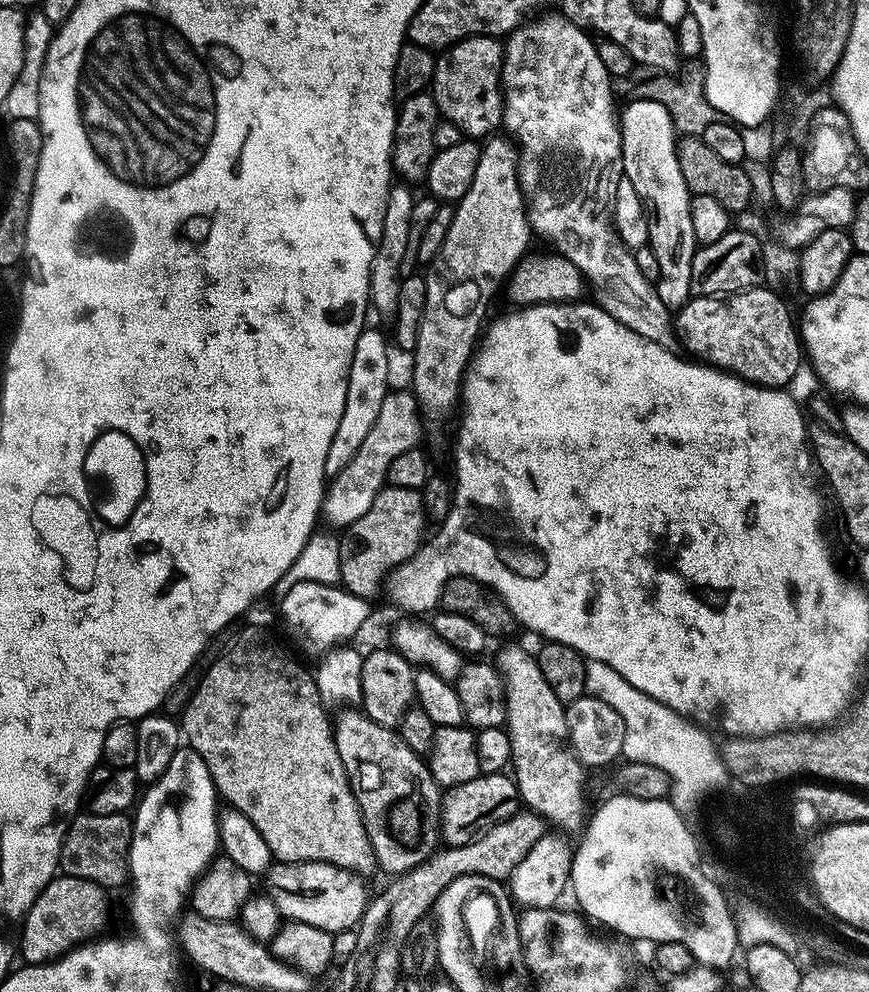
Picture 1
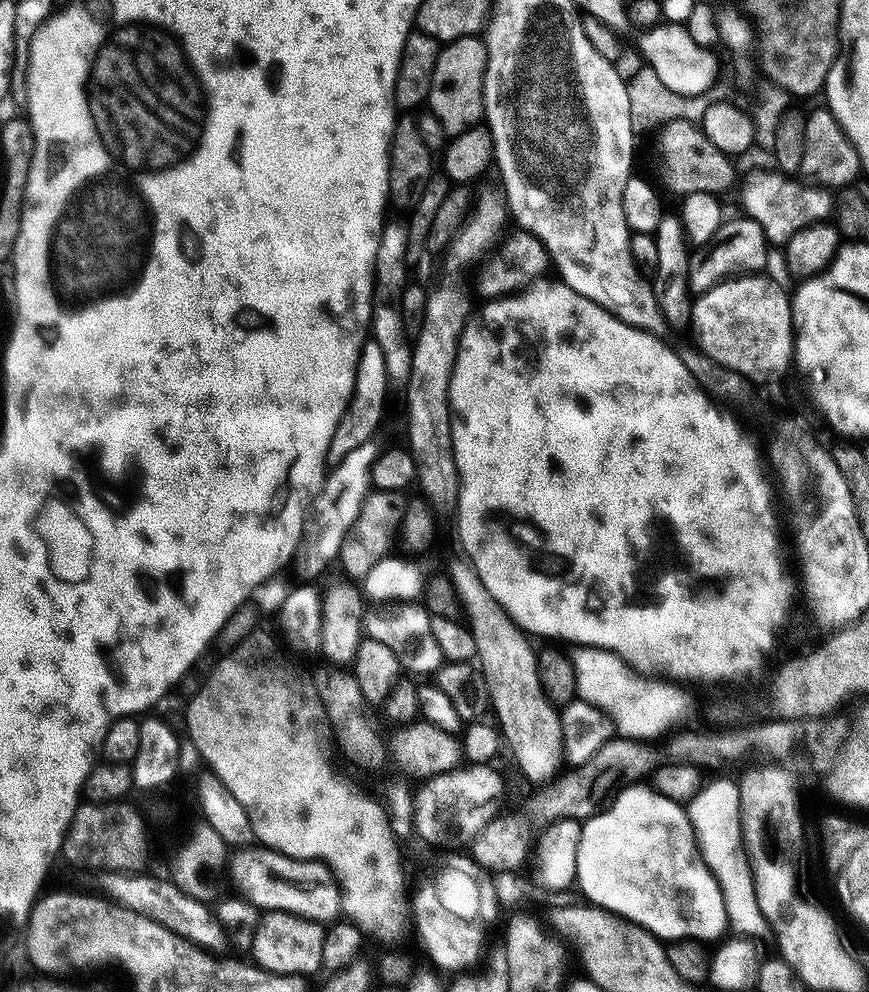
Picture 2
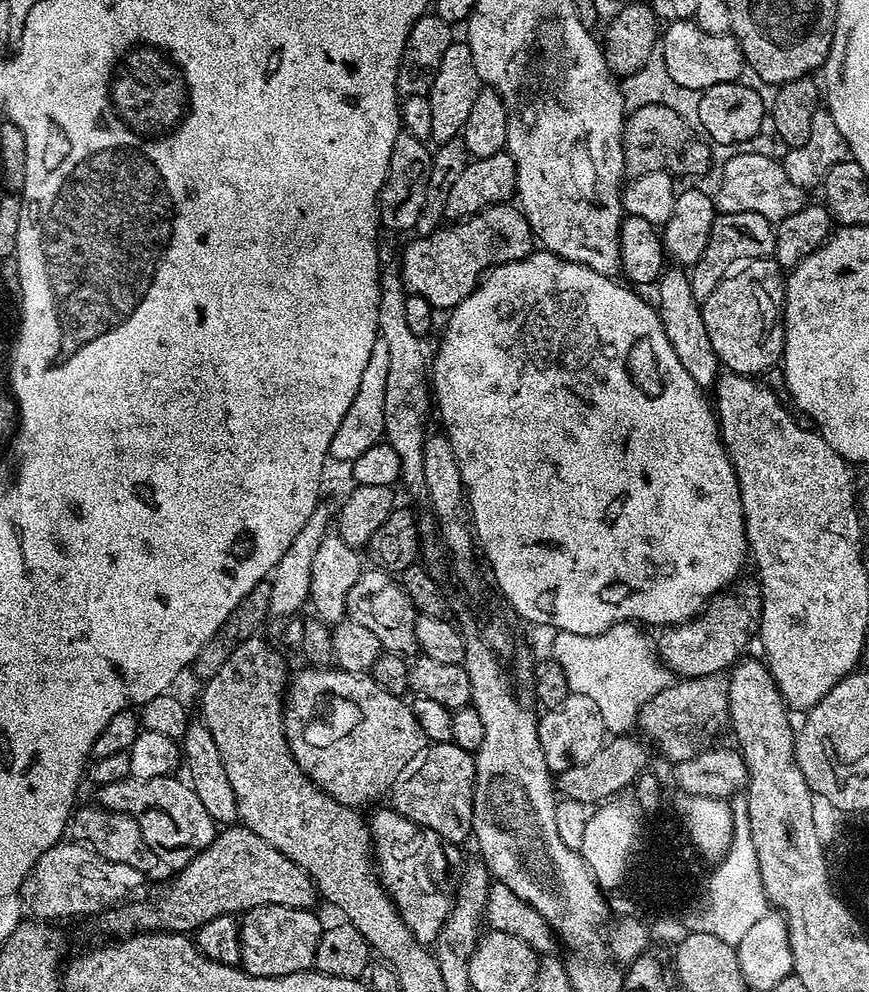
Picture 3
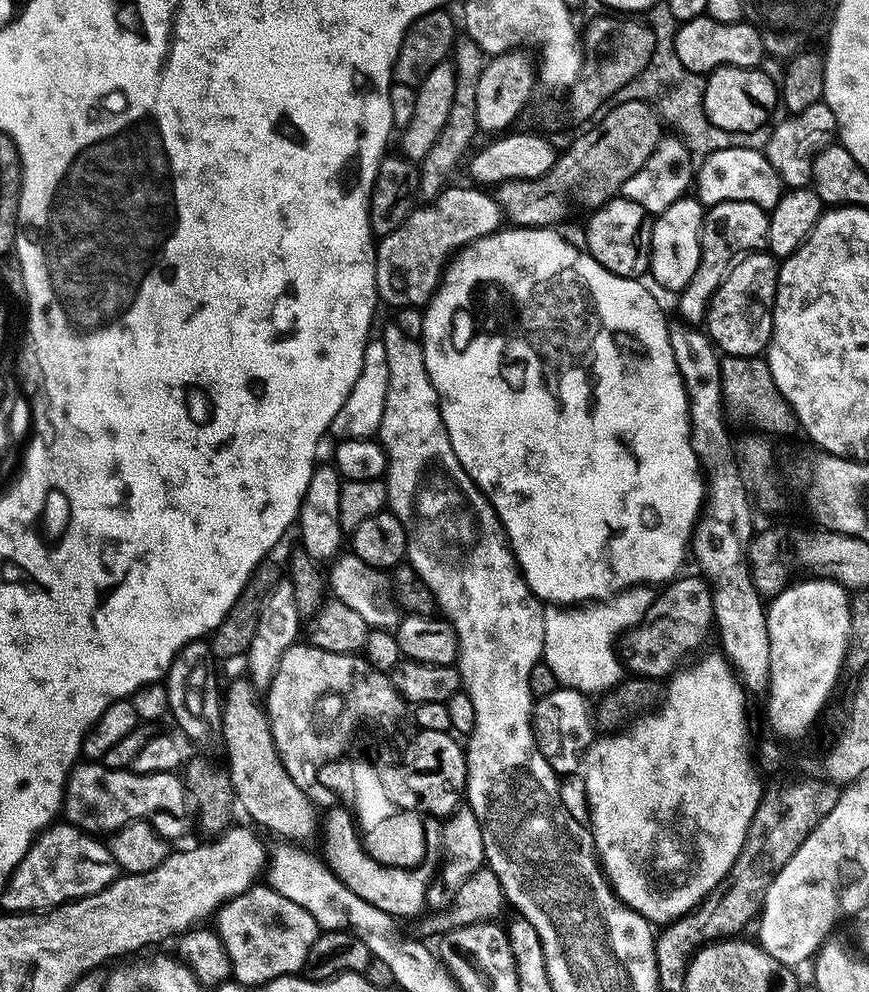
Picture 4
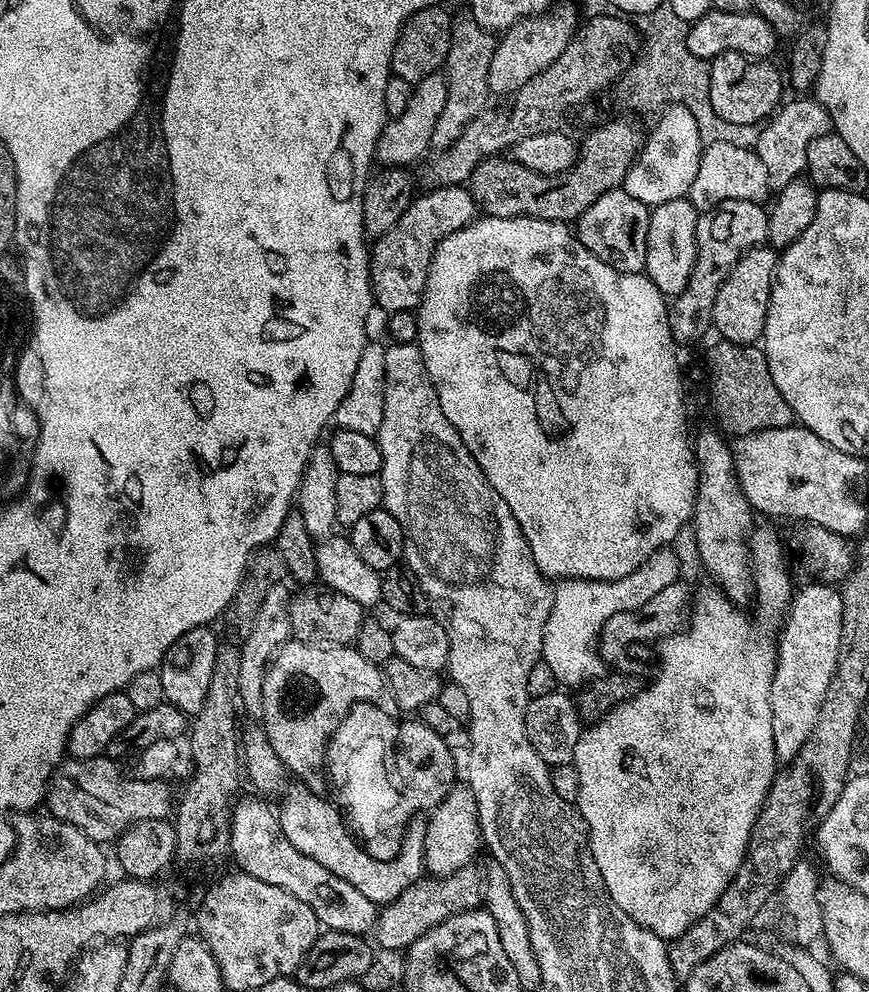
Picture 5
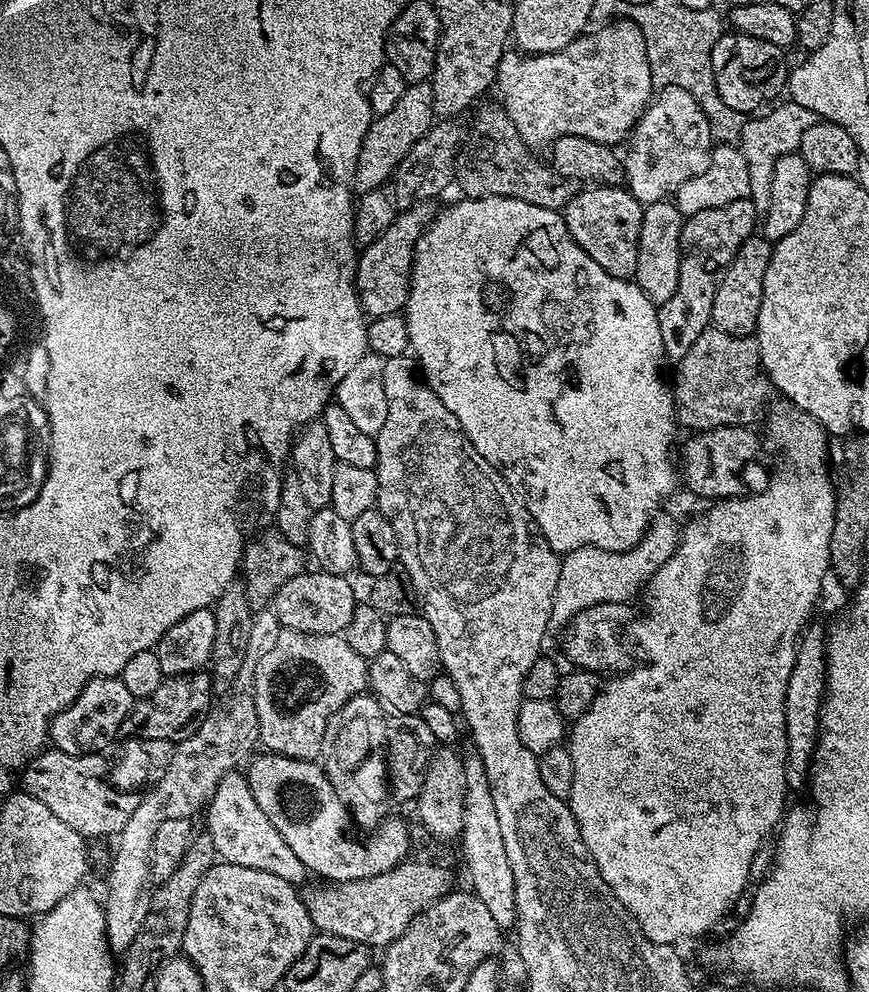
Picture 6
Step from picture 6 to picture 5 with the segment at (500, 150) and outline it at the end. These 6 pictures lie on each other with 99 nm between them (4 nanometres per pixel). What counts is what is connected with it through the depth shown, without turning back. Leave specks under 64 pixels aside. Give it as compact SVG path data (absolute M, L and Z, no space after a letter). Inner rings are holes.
M608 120L600 124L582 140L582 155L569 172L563 172L558 182L551 176L543 176L503 155L489 156L472 171L466 187L476 199L479 211L490 216L529 216L543 220L575 222L602 194L623 185L630 166L640 152L642 132L628 120Z

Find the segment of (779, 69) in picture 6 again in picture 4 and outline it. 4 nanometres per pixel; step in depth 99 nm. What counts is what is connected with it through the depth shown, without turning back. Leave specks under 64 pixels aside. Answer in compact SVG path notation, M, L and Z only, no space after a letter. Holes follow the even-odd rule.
M722 66L707 73L704 82L704 109L706 118L724 132L753 132L769 123L772 111L778 108L778 84L764 73L763 67L743 68L742 66Z

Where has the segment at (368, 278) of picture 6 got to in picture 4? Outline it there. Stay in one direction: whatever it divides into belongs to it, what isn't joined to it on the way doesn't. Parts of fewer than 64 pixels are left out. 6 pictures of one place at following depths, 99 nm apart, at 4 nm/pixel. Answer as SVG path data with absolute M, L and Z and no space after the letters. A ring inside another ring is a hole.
M448 186L436 200L417 206L408 215L406 222L398 226L390 234L379 237L376 245L376 295L381 301L392 304L393 309L420 308L427 305L432 295L440 287L450 261L460 251L475 240L488 236L492 232L499 232L505 223L503 209L491 191L480 186L472 188L454 188Z

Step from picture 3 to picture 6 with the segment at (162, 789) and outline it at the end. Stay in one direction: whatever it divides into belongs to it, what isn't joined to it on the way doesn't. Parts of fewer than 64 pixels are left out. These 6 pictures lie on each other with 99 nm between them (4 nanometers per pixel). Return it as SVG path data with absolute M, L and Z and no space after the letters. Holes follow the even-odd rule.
M48 746L25 766L18 780L23 791L29 792L42 806L48 807L70 830L78 830L85 838L118 836L138 808L141 795L123 792L110 779L110 764L103 755L75 756Z

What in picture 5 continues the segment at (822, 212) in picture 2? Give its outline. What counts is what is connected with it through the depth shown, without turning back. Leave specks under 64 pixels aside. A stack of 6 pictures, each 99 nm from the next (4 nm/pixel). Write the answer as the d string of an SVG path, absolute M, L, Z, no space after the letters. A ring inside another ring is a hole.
M707 142L700 154L698 174L694 174L694 186L690 186L686 198L700 212L709 212L727 200L764 204L769 199L768 195L770 189L766 166L762 166L762 158L758 158L753 149L734 146L734 142Z

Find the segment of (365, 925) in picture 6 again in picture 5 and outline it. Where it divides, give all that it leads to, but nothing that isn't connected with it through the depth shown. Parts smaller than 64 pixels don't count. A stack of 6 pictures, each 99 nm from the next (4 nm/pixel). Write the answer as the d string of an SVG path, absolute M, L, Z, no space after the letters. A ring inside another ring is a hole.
M475 863L462 866L462 870L454 870L454 874L439 878L421 878L410 885L401 896L383 905L376 913L374 933L375 943L396 952L406 950L426 930L438 926L446 918L459 912L471 912L481 907L484 899L484 874Z

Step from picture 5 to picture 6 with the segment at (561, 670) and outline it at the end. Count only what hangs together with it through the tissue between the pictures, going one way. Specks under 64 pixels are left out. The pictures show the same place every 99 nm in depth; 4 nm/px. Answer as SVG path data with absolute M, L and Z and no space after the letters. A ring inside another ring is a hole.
M657 515L644 531L644 536L625 552L607 552L601 548L579 548L567 553L560 561L558 586L550 614L549 629L563 630L582 610L602 602L622 604L641 591L648 579L674 554L680 544L681 525L672 516Z

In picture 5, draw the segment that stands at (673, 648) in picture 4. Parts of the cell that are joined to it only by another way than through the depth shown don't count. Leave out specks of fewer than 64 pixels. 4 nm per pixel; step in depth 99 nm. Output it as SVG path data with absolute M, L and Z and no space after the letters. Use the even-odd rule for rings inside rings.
M677 582L666 586L666 590L661 590L655 598L650 598L650 602L646 602L646 606L642 606L637 612L614 614L614 618L610 618L600 632L598 641L598 651L605 665L631 673L632 660L624 651L631 644L655 645L665 636L672 636L675 632L681 631L687 625L693 599L693 589L688 589L684 582Z

